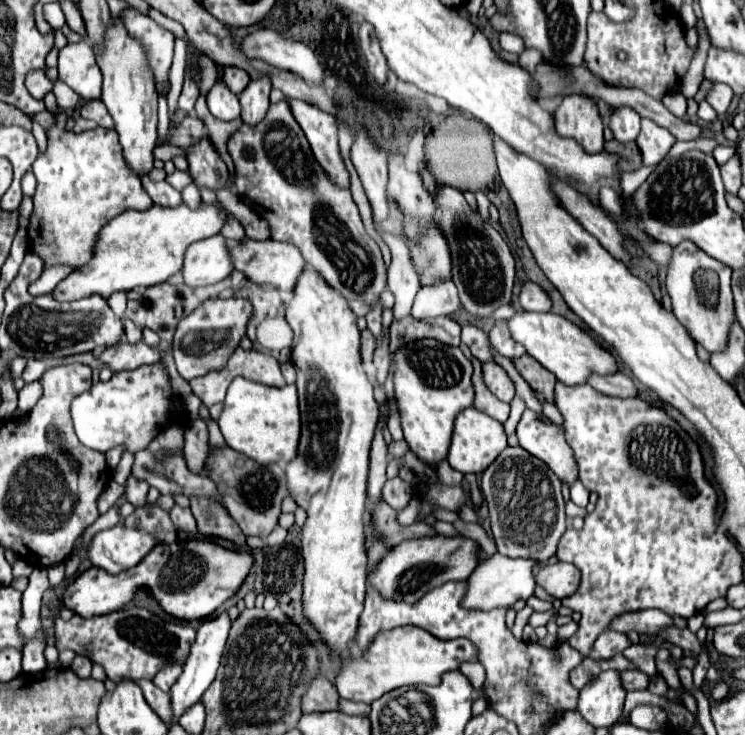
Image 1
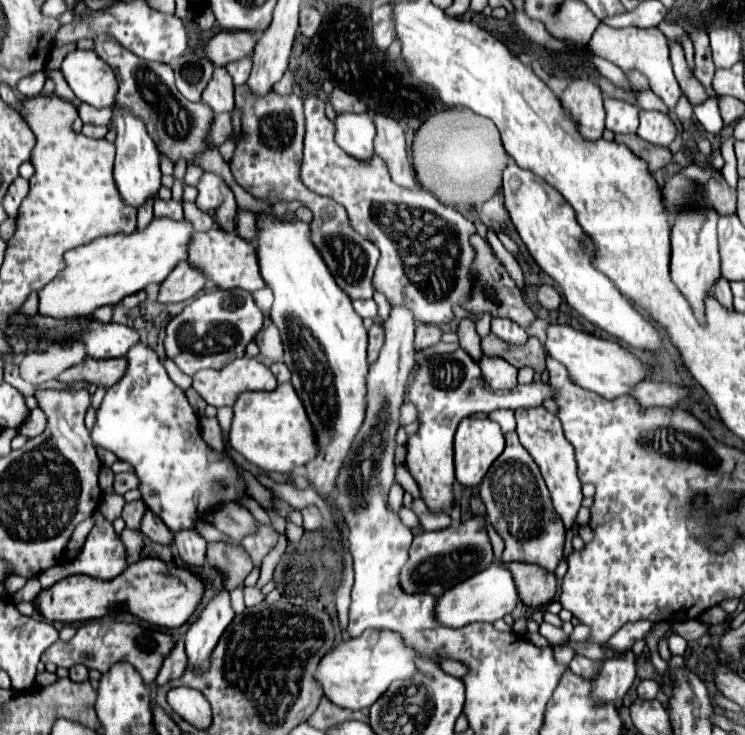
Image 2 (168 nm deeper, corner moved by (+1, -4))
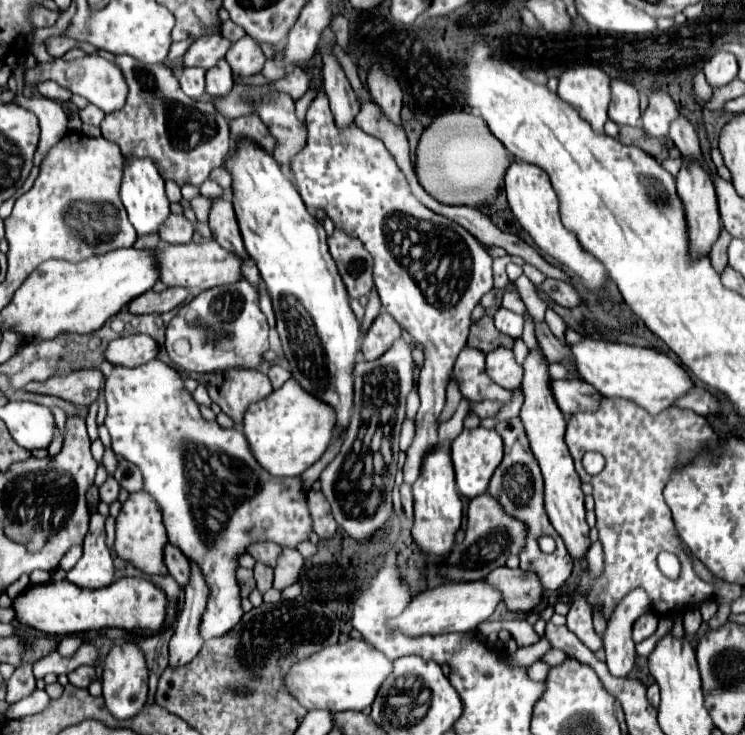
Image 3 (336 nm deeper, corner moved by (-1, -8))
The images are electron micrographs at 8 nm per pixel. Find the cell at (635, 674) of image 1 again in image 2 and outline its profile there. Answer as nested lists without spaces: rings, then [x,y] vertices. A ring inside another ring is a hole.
[[[640,680],[640,684],[638,684],[638,698],[652,700],[652,698],[656,698],[658,690],[660,690],[660,686],[658,686],[656,680]]]

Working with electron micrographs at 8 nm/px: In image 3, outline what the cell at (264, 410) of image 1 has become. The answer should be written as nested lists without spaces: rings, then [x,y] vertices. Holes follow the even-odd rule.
[[[294,378],[264,400],[250,404],[244,416],[244,434],[250,442],[252,454],[272,476],[300,476],[306,468],[320,460],[332,440],[334,426],[334,408],[302,390]]]

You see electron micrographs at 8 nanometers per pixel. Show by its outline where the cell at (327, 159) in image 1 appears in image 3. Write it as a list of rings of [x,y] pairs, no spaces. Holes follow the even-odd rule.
[[[320,92],[318,98],[310,104],[308,114],[306,114],[306,128],[308,128],[308,142],[306,142],[306,146],[290,160],[290,170],[292,170],[292,174],[294,174],[296,188],[298,188],[300,196],[302,196],[302,200],[304,200],[304,204],[308,206],[308,210],[324,210],[326,216],[334,222],[334,228],[336,228],[336,230],[342,230],[342,232],[346,232],[348,236],[354,236],[354,238],[358,238],[358,240],[362,242],[362,246],[364,246],[364,248],[372,254],[372,258],[374,258],[374,286],[376,286],[376,290],[378,290],[378,294],[380,294],[380,300],[382,300],[384,310],[390,312],[392,318],[394,318],[416,342],[420,342],[420,344],[424,346],[424,364],[422,364],[422,368],[420,368],[420,376],[418,376],[418,384],[416,384],[416,386],[418,386],[418,394],[420,394],[420,410],[418,410],[418,414],[416,414],[415,417],[416,434],[406,452],[406,464],[404,464],[402,468],[404,482],[414,484],[414,482],[418,480],[418,476],[420,476],[420,468],[422,468],[425,455],[429,449],[435,447],[439,441],[438,416],[440,416],[440,412],[442,412],[442,408],[444,408],[444,402],[446,402],[446,384],[448,384],[448,380],[450,380],[450,372],[452,372],[452,368],[454,368],[456,356],[458,356],[458,352],[466,346],[468,328],[470,328],[470,322],[472,322],[472,320],[470,320],[472,308],[474,308],[474,306],[480,302],[480,298],[482,298],[486,292],[490,292],[492,286],[494,286],[494,284],[492,284],[492,256],[490,256],[490,254],[482,248],[482,244],[478,244],[478,240],[476,240],[474,236],[470,236],[470,232],[466,232],[462,226],[458,226],[456,222],[450,222],[448,218],[442,218],[442,216],[434,214],[432,210],[428,210],[426,206],[422,206],[422,204],[414,198],[414,194],[410,192],[410,186],[408,186],[404,174],[402,174],[400,168],[396,166],[394,156],[386,150],[386,146],[384,146],[378,138],[374,138],[374,136],[362,132],[356,124],[350,124],[350,126],[346,126],[346,128],[338,128],[336,122],[334,122],[334,116],[332,116],[332,112],[330,112],[328,98],[326,98],[324,92]]]

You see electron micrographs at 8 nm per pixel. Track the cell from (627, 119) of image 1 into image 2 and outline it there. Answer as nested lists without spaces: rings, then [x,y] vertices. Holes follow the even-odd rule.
[[[604,98],[606,108],[606,128],[614,134],[636,134],[638,130],[638,110],[628,102],[616,102]]]

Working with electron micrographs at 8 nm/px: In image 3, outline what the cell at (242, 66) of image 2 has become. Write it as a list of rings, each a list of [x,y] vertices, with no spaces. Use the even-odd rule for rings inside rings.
[[[248,34],[244,38],[240,38],[236,44],[230,46],[230,50],[226,54],[226,60],[230,62],[232,72],[242,74],[242,76],[260,74],[260,70],[266,62],[260,44],[254,38],[250,38]]]

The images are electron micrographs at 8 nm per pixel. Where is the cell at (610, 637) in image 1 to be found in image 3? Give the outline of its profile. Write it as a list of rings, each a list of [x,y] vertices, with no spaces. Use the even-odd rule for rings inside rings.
[[[654,612],[644,614],[642,618],[638,618],[638,620],[634,622],[634,642],[640,644],[640,642],[646,640],[648,636],[652,636],[652,634],[656,632],[656,628],[658,628],[658,618],[656,618],[656,614],[654,614]]]

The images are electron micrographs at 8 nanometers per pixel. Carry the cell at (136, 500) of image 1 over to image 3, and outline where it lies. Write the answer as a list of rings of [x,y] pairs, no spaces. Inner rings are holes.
[[[166,544],[164,548],[164,560],[168,566],[170,576],[180,584],[186,586],[190,580],[190,560],[172,544]]]

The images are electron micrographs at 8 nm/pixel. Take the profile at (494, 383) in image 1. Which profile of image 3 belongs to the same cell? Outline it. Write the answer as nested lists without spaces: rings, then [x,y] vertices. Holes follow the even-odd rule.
[[[496,348],[486,354],[486,374],[502,388],[514,390],[522,384],[522,366],[514,360],[510,348]]]

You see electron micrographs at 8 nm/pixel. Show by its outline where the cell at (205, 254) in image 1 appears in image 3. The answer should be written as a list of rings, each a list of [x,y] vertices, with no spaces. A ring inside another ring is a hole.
[[[166,288],[162,292],[148,290],[142,296],[134,298],[128,304],[128,310],[132,314],[164,314],[180,306],[186,298],[188,298],[188,292],[184,288]]]

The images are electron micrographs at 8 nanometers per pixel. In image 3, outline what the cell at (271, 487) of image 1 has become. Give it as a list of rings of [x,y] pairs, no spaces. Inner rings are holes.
[[[256,564],[254,568],[254,578],[256,578],[256,584],[258,584],[258,590],[264,594],[266,590],[272,588],[272,580],[274,580],[274,574],[268,566],[262,566],[262,564]]]

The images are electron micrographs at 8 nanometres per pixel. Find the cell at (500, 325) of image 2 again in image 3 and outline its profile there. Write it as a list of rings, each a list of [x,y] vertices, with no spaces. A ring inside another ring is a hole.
[[[500,308],[496,314],[494,314],[494,322],[496,322],[496,328],[502,332],[502,334],[508,334],[512,338],[518,338],[522,336],[522,318],[506,308]]]

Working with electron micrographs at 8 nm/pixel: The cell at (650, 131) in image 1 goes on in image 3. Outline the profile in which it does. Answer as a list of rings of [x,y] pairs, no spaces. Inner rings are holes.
[[[652,90],[648,108],[642,114],[642,126],[650,136],[666,136],[670,122],[678,116],[678,106],[666,90]]]

